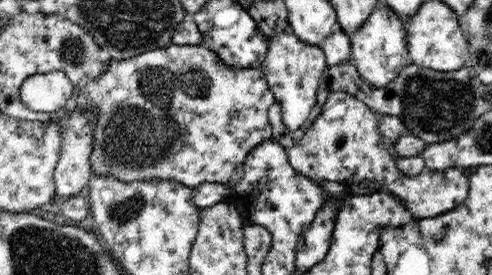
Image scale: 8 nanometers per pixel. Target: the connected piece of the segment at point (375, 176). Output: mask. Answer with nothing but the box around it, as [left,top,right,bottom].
[286,93,471,218]

